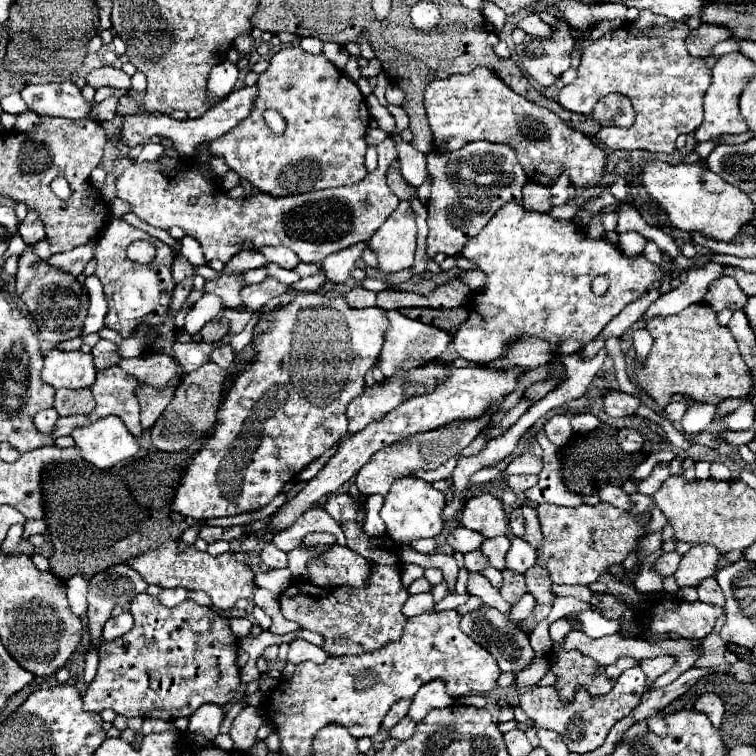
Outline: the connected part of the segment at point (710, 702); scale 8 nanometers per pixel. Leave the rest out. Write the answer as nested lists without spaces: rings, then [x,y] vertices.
[[[706,692],[706,694],[698,696],[694,708],[700,710],[700,712],[706,712],[714,720],[714,726],[720,726],[722,716],[724,716],[724,704],[722,704],[722,700],[720,700],[718,694]]]

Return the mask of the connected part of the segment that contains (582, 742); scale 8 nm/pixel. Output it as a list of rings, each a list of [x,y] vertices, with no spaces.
[[[634,666],[620,674],[620,678],[616,680],[616,686],[608,694],[590,696],[584,688],[578,688],[578,692],[574,694],[574,700],[570,704],[566,704],[566,700],[562,700],[558,696],[556,686],[548,686],[548,688],[536,686],[522,694],[520,708],[536,722],[536,728],[556,730],[564,738],[570,752],[586,754],[604,744],[608,730],[618,720],[622,720],[624,716],[628,716],[632,712],[632,708],[640,702],[640,696],[644,694],[644,690],[646,690],[646,676],[640,666]]]

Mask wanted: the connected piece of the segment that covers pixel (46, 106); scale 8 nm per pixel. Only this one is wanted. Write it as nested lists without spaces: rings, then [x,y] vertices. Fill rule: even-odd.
[[[66,80],[54,84],[30,84],[22,92],[24,102],[40,116],[62,116],[82,120],[88,118],[92,102],[84,102],[80,88]]]

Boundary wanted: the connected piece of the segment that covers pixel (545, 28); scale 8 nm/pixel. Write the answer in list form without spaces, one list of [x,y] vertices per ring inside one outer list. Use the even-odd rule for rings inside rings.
[[[530,14],[530,16],[524,16],[522,20],[516,22],[518,28],[522,28],[524,32],[528,32],[530,36],[550,36],[550,32],[554,32],[554,28],[546,22],[542,22],[542,18],[538,14]]]

